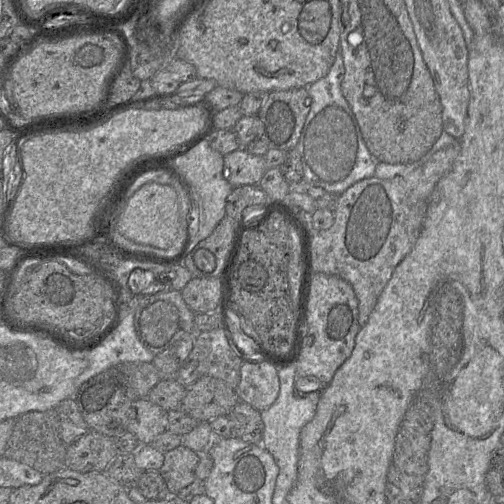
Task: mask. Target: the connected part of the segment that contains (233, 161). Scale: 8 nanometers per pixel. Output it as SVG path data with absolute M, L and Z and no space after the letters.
M245 148L224 155L224 161L226 179L233 188L259 185L267 170L264 156L252 155Z

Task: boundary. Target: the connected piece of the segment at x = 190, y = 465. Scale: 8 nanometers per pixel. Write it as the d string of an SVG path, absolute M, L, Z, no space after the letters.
M182 445L164 453L164 463L159 473L170 495L176 496L180 490L193 483L198 463L198 453Z

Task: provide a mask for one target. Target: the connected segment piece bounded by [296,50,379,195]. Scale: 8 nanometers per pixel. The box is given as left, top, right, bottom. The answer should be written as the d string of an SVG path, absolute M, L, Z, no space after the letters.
M338 50L327 75L307 86L312 102L296 147L303 166L304 180L335 195L342 194L362 179L375 176L379 162L368 150L355 115L342 94L344 72L343 57Z

